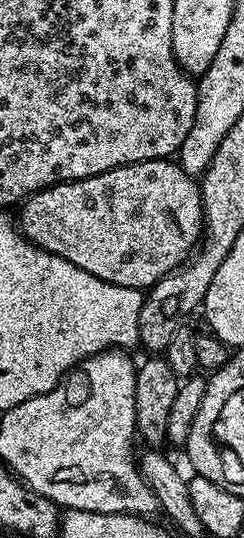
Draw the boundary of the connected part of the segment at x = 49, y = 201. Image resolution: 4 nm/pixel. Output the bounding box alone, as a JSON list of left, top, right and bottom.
[16,159,202,291]

